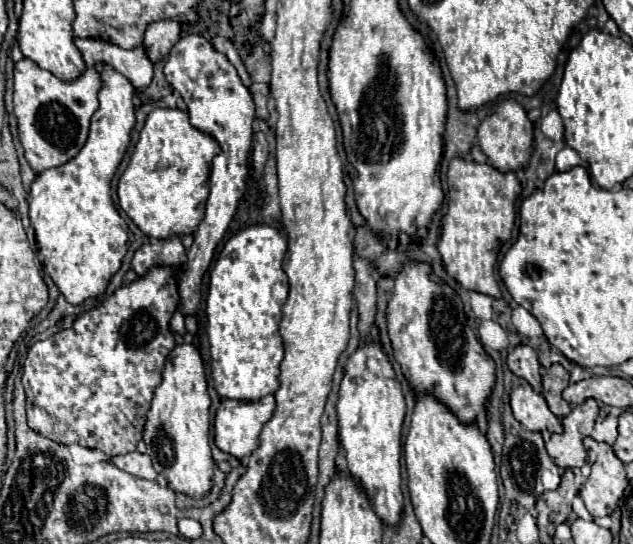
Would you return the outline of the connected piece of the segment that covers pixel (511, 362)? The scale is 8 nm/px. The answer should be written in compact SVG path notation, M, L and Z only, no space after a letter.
M516 346L508 354L506 364L516 376L524 378L534 388L534 392L542 390L542 384L540 384L540 362L538 362L536 352L530 346Z

